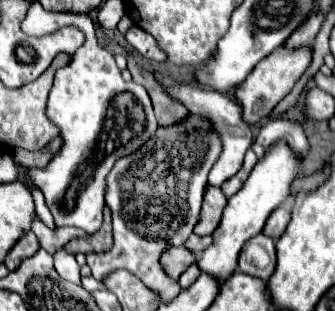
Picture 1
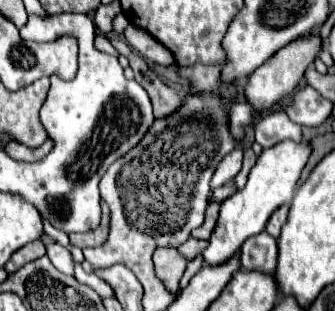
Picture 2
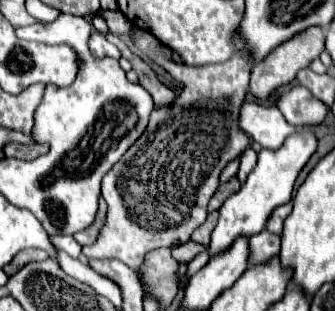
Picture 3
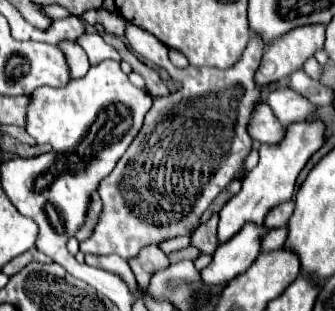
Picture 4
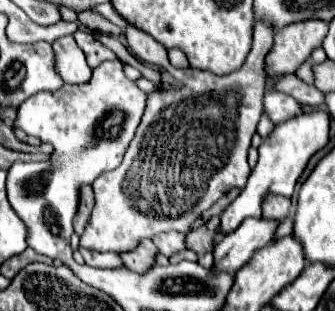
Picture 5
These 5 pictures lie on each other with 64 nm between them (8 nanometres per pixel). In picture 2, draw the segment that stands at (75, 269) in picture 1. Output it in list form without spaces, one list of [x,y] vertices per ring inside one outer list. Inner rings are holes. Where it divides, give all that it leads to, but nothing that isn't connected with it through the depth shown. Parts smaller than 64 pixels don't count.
[[[44,244],[46,246],[46,252],[48,252],[48,258],[52,260],[52,264],[64,272],[64,274],[72,274],[72,256],[66,248],[62,246],[56,246],[56,244]]]

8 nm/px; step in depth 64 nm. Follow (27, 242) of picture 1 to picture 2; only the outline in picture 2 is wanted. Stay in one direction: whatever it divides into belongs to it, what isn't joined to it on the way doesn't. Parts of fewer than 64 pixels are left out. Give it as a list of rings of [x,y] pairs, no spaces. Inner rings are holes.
[[[32,242],[32,244],[28,244],[28,246],[16,250],[16,252],[12,254],[12,258],[8,260],[8,264],[4,266],[4,270],[6,270],[8,274],[12,274],[12,272],[16,272],[20,266],[24,266],[24,264],[28,264],[28,262],[32,262],[32,260],[44,256],[44,254],[46,254],[46,252],[44,252],[44,244],[42,244],[42,242]]]

